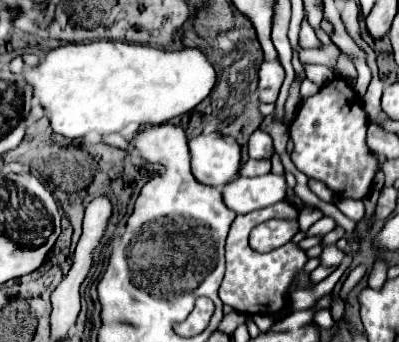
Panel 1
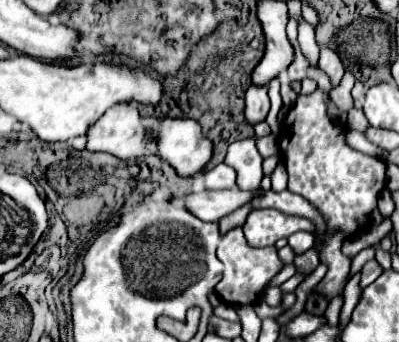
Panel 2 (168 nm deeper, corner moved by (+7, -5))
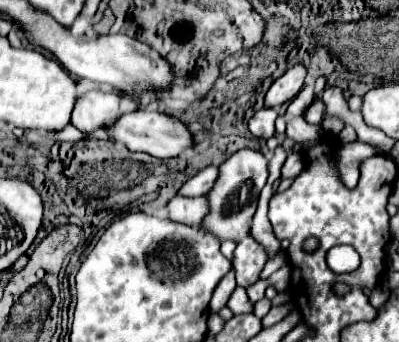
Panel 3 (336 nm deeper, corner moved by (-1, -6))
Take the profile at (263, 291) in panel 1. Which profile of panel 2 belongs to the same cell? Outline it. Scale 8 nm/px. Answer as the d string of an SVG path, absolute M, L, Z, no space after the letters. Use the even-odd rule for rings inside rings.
M234 227L228 233L222 235L220 245L218 245L218 259L224 263L224 277L216 285L216 295L226 303L226 305L256 305L262 299L262 293L266 285L274 279L274 275L280 273L284 263L278 257L276 247L266 247L266 249L254 249L246 245L246 239L242 235L242 227Z

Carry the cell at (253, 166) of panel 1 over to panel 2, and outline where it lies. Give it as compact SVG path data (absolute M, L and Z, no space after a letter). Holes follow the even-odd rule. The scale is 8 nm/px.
M220 163L212 171L204 173L206 189L232 189L236 183L236 171L226 163Z

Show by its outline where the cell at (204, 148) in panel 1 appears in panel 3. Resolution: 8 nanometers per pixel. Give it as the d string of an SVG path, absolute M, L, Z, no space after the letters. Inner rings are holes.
M138 108L122 114L116 122L112 122L112 126L106 126L104 132L108 140L112 140L114 144L124 144L132 152L148 152L156 158L180 156L182 150L192 148L192 136L188 134L188 128L184 126L182 120L176 120L166 114L158 114L156 110L148 110L148 108Z

